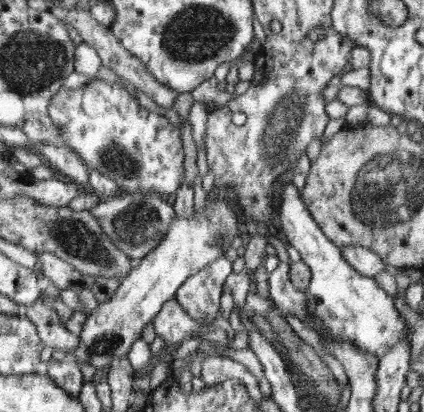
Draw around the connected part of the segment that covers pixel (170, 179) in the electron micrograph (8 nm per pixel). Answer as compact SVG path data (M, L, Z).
M96 78L78 89L63 86L51 97L49 115L62 136L64 146L76 152L89 170L98 170L111 178L121 191L168 196L179 190L184 179L184 144L180 140L180 130L168 118L141 106L133 89L125 83L109 83Z

